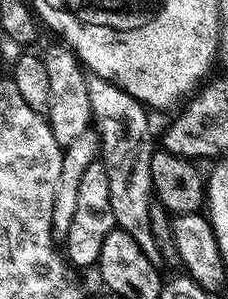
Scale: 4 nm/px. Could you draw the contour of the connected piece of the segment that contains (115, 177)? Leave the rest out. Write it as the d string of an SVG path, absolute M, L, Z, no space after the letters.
M88 75L87 89L89 90L93 128L99 137L99 156L105 166L105 174L109 174L109 203L113 206L118 231L129 234L129 238L133 238L133 242L137 242L137 246L145 250L145 258L158 261L160 259L159 250L149 228L149 210L153 201L149 166L153 145L151 145L151 120L147 117L148 109L123 88L119 88L113 82L100 76Z

